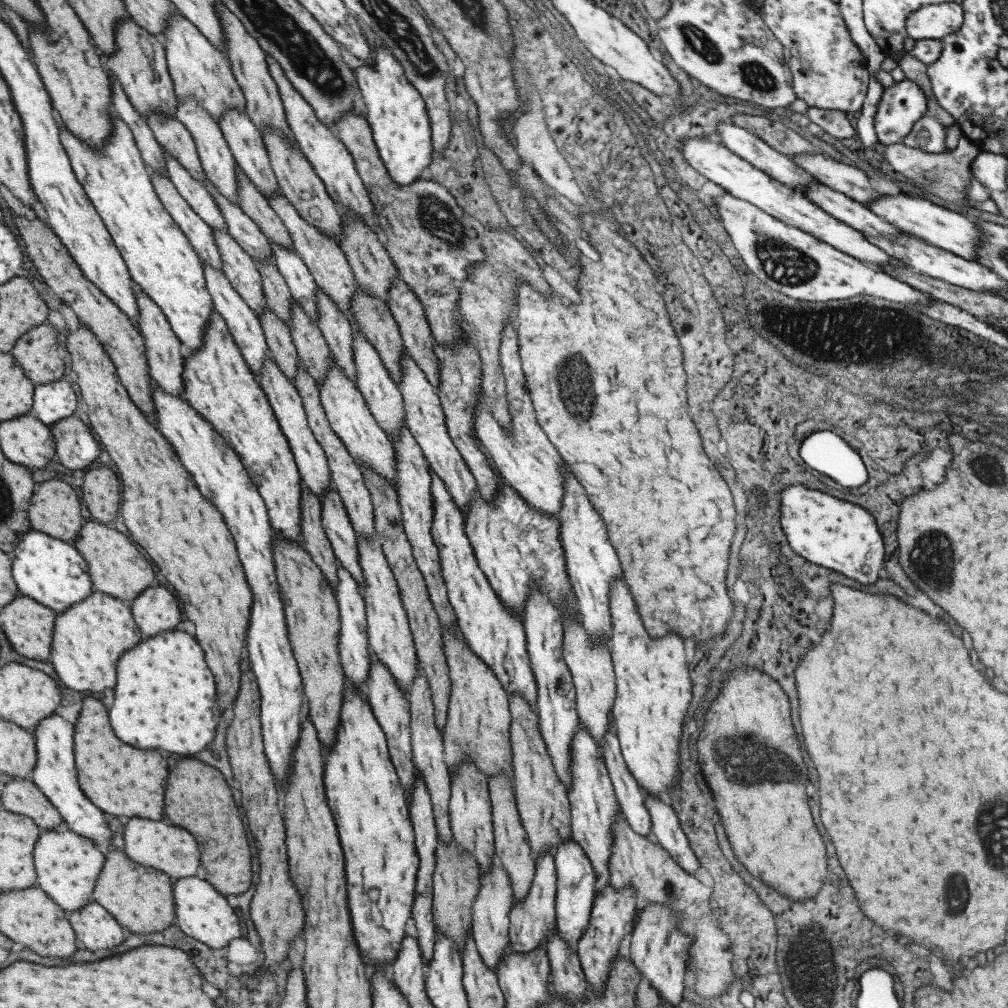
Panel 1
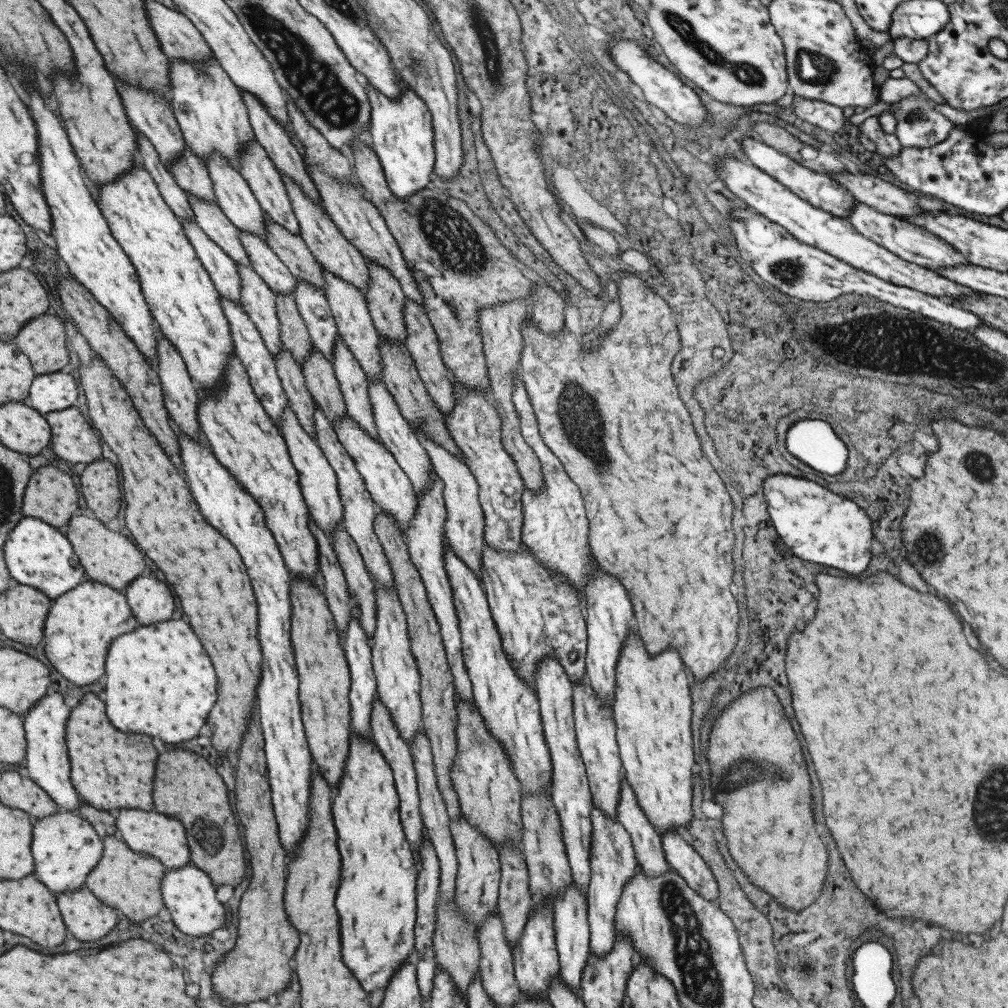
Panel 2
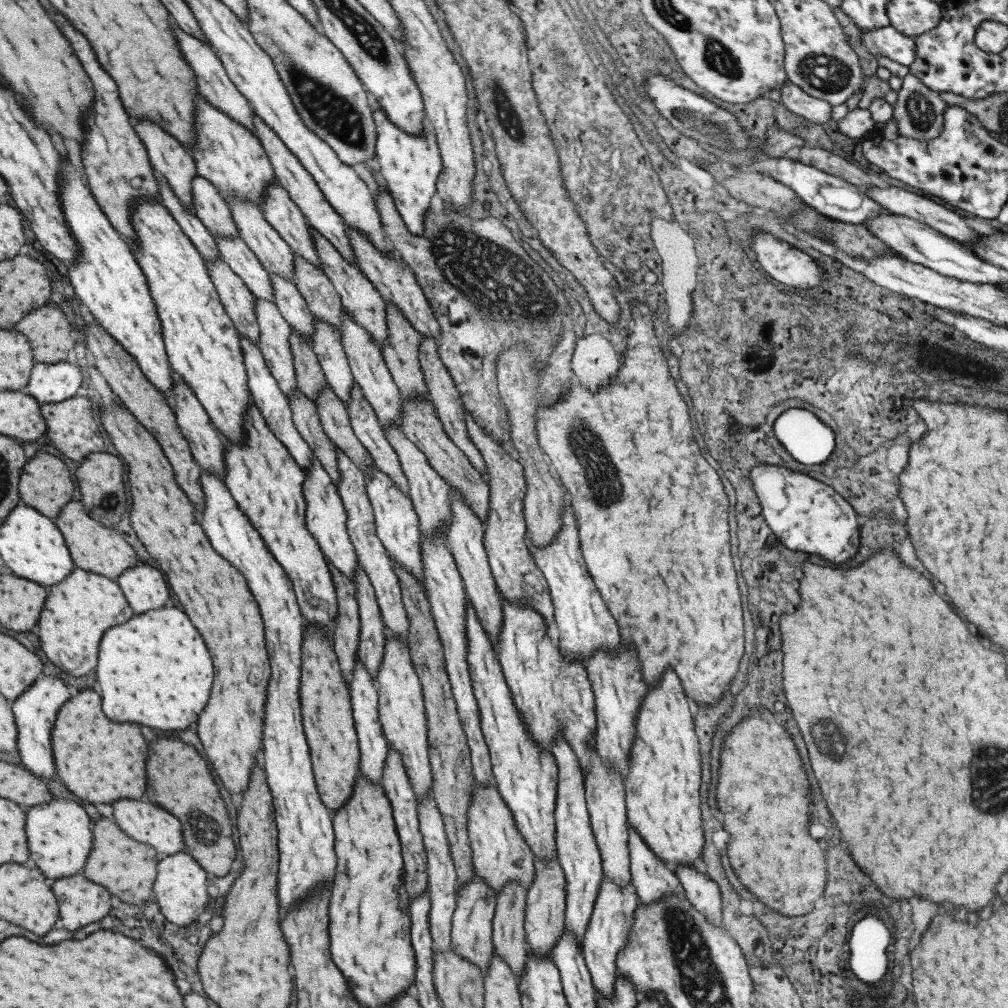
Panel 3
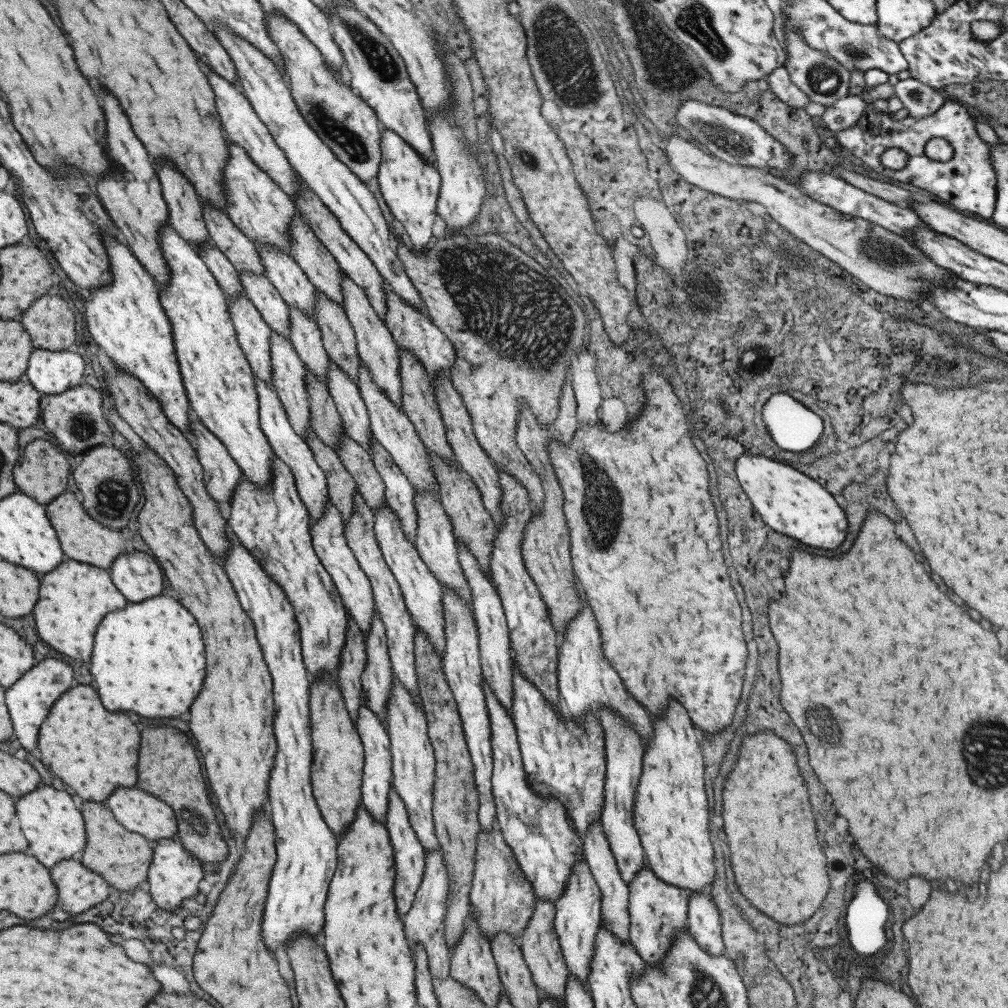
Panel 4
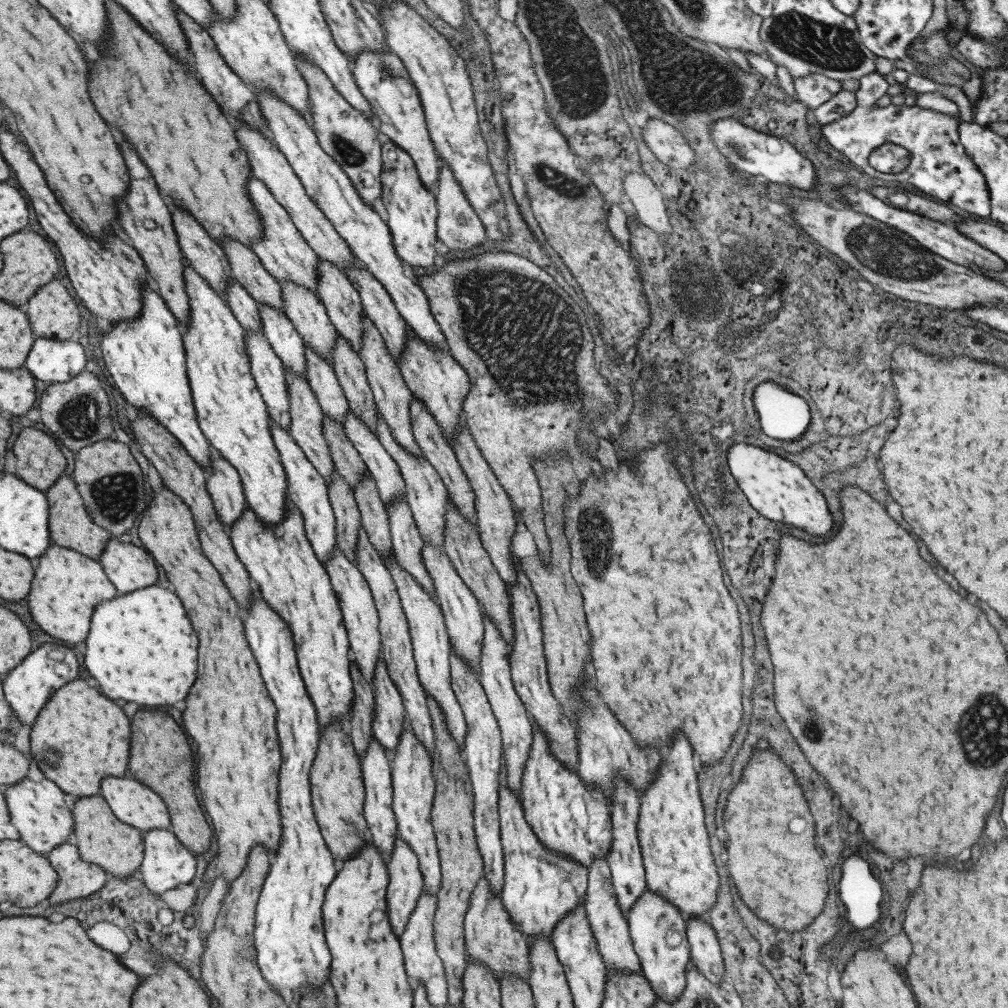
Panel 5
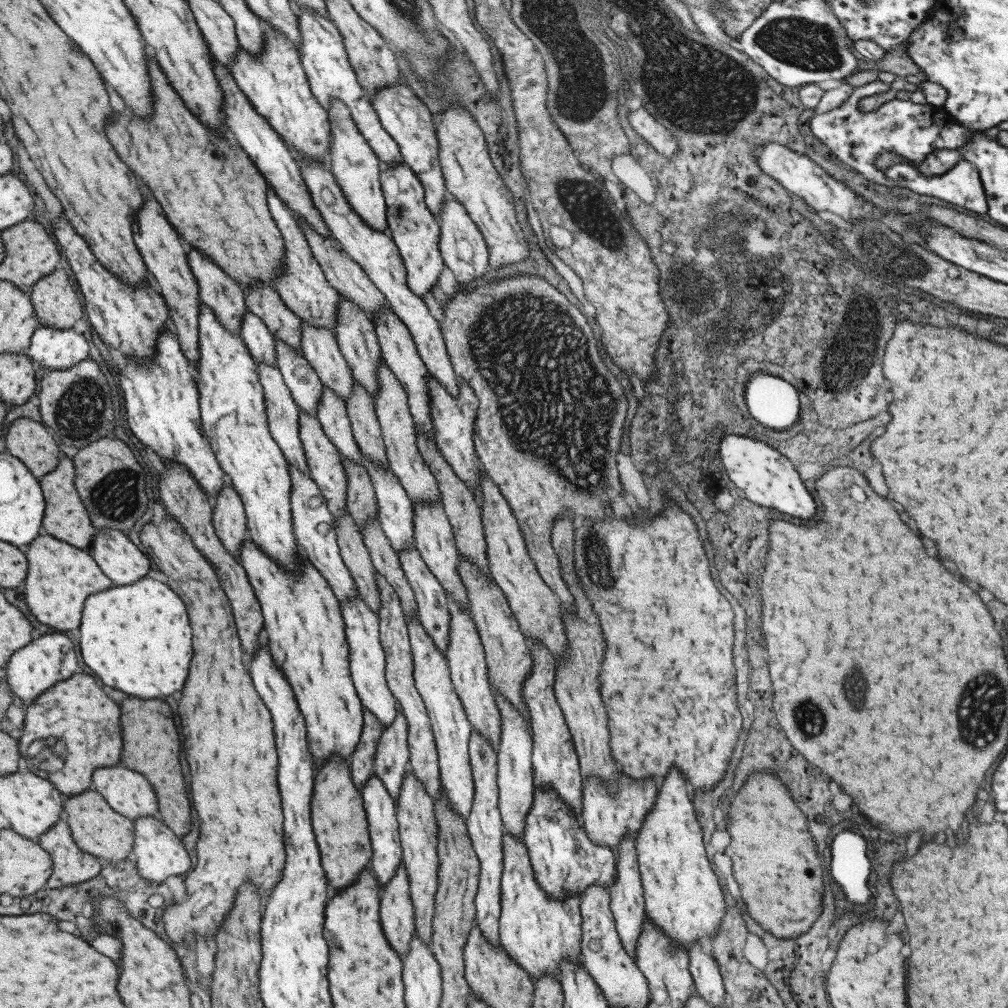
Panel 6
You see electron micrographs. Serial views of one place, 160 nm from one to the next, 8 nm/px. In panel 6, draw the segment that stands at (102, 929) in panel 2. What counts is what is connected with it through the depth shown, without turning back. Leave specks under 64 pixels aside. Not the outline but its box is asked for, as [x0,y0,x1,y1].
[37,810,102,888]

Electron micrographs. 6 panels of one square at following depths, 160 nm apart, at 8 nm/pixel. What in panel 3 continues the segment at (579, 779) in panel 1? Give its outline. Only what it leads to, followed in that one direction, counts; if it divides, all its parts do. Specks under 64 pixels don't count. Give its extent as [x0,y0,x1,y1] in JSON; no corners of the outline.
[580,874,638,1000]

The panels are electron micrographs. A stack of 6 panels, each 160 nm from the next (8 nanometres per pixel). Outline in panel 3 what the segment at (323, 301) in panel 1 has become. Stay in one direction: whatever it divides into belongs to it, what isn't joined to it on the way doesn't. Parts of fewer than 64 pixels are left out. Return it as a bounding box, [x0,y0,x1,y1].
[346,381,407,495]

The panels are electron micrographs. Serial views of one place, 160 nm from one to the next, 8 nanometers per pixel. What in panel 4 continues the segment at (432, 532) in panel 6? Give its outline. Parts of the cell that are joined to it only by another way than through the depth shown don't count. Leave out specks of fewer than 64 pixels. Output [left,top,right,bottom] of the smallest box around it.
[357,363,438,493]

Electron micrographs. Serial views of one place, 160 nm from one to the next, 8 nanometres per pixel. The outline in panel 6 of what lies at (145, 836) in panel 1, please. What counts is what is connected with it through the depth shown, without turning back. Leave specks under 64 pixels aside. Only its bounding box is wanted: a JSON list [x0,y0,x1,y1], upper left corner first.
[91,765,156,821]

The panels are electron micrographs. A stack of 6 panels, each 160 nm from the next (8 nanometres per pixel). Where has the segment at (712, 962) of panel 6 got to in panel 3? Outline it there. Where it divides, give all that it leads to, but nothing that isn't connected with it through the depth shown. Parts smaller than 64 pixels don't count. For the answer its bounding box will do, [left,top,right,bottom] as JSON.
[673,865,721,927]

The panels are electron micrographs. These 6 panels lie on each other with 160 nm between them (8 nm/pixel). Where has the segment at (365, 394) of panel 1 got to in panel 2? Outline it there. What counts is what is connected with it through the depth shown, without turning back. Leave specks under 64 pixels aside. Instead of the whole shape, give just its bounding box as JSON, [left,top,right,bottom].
[366,378,433,497]

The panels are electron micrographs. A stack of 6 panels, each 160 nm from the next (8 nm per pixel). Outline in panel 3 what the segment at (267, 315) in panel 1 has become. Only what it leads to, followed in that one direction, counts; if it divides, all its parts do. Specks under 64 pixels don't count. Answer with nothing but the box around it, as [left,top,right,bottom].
[288,387,340,486]

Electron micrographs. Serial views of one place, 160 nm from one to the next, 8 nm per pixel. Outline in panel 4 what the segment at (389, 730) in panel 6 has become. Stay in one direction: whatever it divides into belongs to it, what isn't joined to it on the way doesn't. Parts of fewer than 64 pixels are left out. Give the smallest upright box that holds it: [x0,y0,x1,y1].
[360,612,393,726]

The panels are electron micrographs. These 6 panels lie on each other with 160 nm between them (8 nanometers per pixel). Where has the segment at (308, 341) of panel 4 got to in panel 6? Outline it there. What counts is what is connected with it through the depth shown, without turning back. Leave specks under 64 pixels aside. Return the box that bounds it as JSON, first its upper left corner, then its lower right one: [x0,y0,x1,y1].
[316,384,360,465]

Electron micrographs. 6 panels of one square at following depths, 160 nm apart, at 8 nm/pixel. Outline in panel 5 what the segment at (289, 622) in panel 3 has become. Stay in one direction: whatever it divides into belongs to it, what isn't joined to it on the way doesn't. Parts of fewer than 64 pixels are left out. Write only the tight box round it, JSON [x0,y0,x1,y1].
[242,585,338,996]

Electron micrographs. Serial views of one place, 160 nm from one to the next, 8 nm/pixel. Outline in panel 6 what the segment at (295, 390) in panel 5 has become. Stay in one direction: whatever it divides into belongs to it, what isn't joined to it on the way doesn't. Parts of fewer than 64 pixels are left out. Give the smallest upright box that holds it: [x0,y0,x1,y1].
[298,411,346,525]

